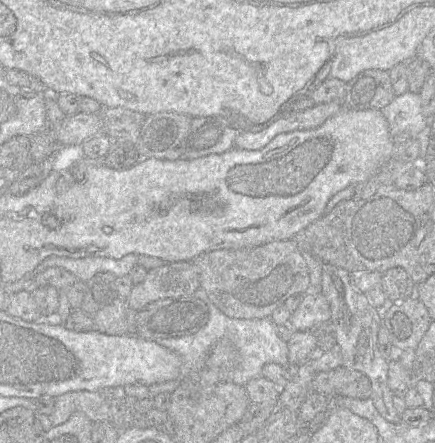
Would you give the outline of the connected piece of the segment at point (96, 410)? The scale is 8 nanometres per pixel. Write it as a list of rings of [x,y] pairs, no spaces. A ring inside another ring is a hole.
[[[98,391],[69,392],[56,397],[54,410],[49,418],[53,426],[57,426],[78,411],[85,413],[92,422],[111,422],[110,401]]]

